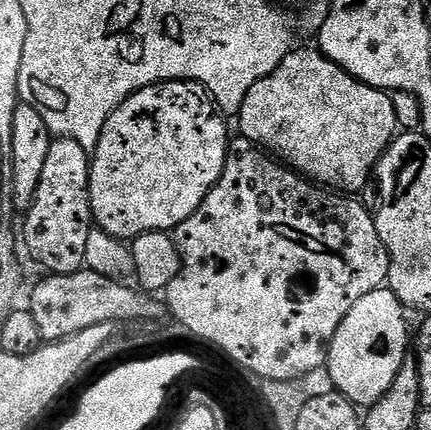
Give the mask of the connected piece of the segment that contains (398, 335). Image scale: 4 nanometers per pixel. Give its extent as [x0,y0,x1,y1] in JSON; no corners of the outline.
[326,288,410,408]

